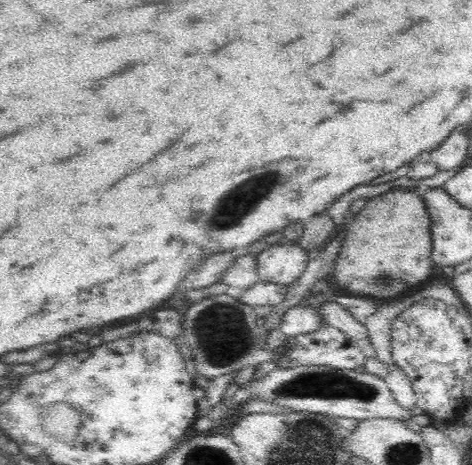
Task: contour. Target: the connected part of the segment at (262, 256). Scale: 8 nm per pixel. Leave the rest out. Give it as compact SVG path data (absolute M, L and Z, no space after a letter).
M284 242L282 245L271 245L256 255L259 280L288 286L300 278L309 260L310 254L298 243Z

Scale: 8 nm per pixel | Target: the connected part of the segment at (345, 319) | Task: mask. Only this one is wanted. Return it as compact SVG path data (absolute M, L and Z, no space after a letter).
M324 301L317 312L332 328L351 336L360 345L362 353L371 361L376 360L376 350L370 342L367 328L336 301Z

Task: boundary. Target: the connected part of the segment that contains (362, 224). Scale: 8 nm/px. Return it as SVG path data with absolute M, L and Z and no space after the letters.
M393 187L367 199L368 204L351 216L333 278L342 290L361 297L380 299L384 304L403 298L408 290L432 274L432 231L430 215L420 192Z

